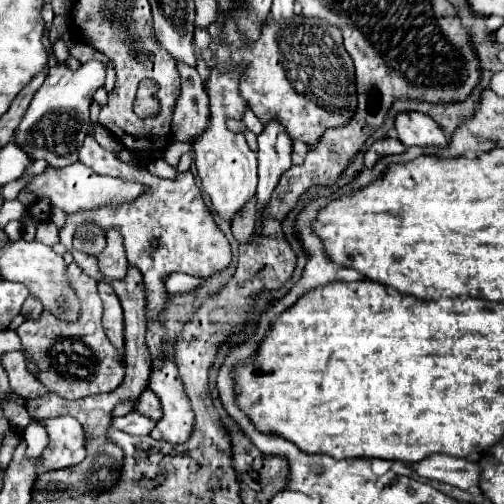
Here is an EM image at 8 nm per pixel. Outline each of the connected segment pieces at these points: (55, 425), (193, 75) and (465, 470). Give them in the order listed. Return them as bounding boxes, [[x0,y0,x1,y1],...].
[[42,417,86,469],[172,61,208,141],[408,455,480,489]]

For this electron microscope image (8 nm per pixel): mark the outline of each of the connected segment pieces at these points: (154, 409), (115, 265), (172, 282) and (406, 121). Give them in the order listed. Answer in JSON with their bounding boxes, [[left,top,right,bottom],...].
[[134,391,160,421],[98,229,128,279],[164,273,202,293],[394,111,448,147]]

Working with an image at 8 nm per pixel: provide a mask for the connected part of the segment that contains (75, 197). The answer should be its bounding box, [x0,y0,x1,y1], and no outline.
[24,163,142,213]

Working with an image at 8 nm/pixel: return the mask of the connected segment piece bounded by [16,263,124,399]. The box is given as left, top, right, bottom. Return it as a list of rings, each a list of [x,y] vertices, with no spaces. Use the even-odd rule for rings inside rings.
[[[76,263],[68,265],[66,277],[80,301],[78,321],[70,323],[44,311],[38,319],[26,319],[16,333],[26,349],[28,359],[36,365],[36,379],[48,389],[48,393],[80,399],[114,391],[124,379],[124,365],[118,357],[118,349],[110,343],[100,325],[100,297],[96,291],[96,281],[82,273]]]

